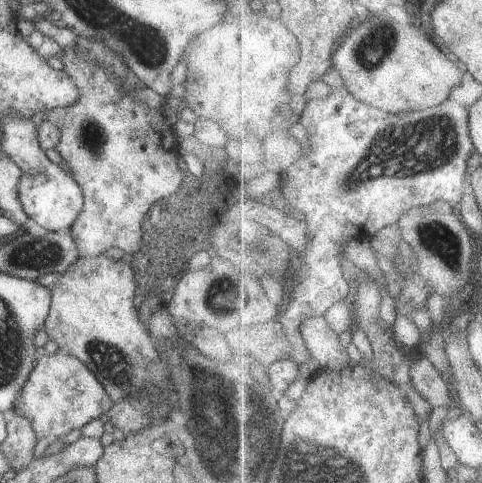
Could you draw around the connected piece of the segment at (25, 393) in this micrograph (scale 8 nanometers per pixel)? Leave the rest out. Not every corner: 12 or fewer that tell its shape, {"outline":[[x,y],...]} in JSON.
{"outline":[[46,353],[15,412],[61,439],[112,408],[78,358]]}

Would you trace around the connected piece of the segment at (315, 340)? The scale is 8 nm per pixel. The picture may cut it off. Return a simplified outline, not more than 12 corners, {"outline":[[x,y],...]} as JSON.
{"outline":[[326,314],[302,326],[322,371],[354,366]]}

